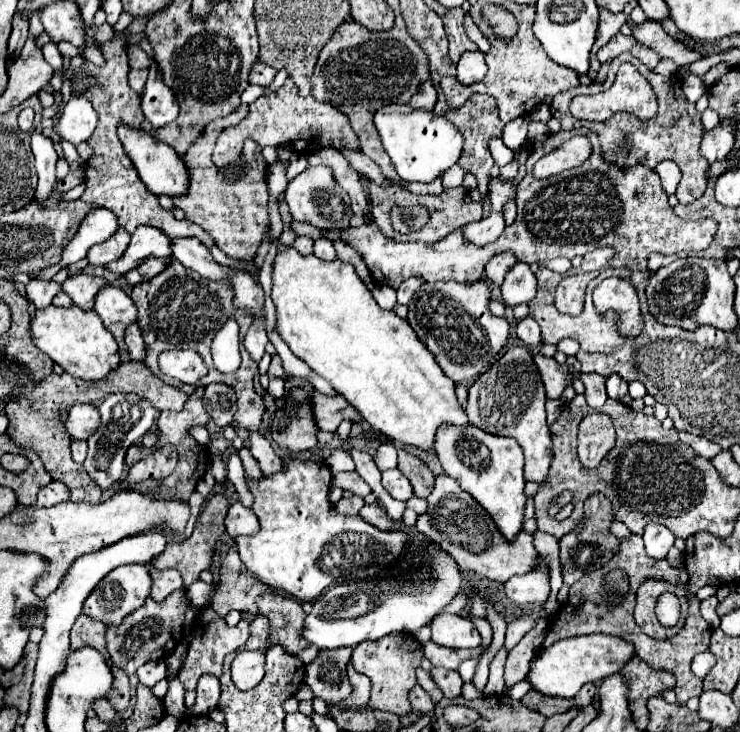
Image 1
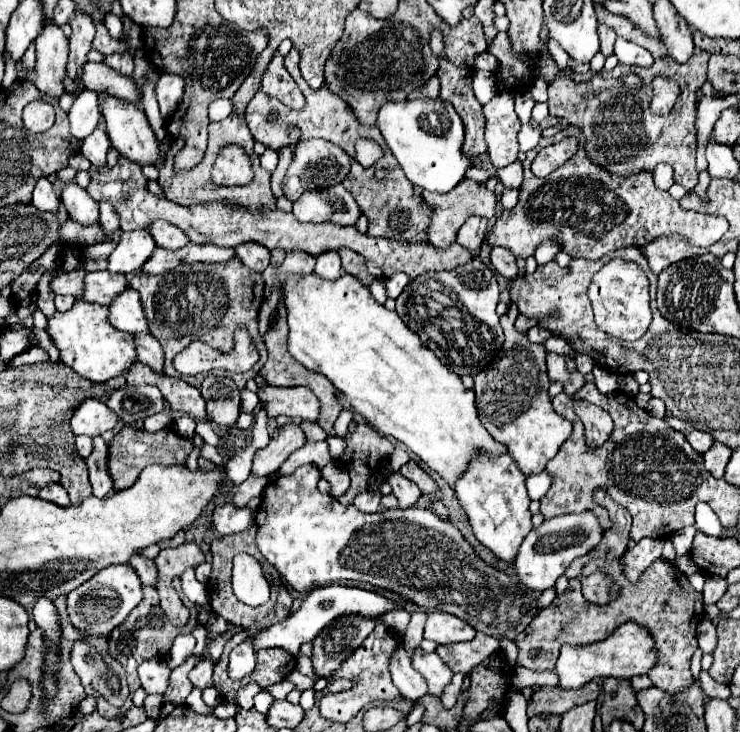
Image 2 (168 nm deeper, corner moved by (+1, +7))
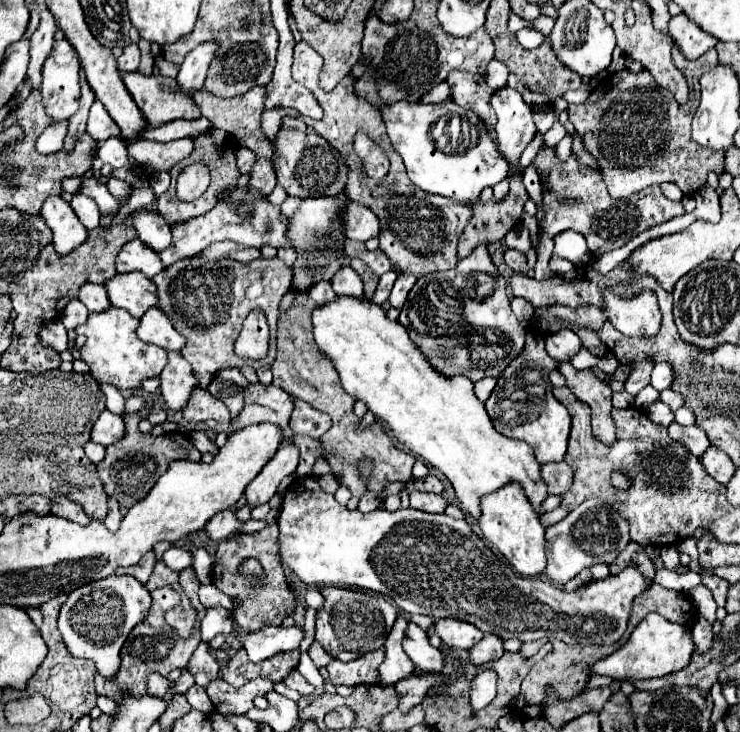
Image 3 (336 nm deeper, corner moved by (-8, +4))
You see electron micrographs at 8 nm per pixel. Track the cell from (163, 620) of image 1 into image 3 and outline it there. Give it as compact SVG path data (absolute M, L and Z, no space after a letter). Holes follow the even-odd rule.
M191 567L185 568L180 572L179 583L197 612L197 619L193 627L191 638L187 638L187 640L179 638L177 632L171 630L169 624L165 622L165 612L167 612L169 608L177 606L177 604L181 602L181 596L179 596L175 590L171 590L171 588L153 590L153 592L151 592L151 596L153 596L153 606L151 606L149 614L145 616L143 622L139 622L139 624L131 630L127 642L125 642L123 648L121 648L121 668L119 668L119 672L117 672L115 682L117 682L117 686L123 686L123 692L127 692L127 694L131 694L131 696L143 696L143 694L147 692L147 682L145 682L145 678L147 678L149 670L159 670L161 674L167 676L167 674L169 674L171 670L175 670L175 668L185 668L187 662L191 660L191 654L195 652L195 648L197 648L199 642L201 642L200 623L205 616L206 609L199 601L198 590L200 584Z

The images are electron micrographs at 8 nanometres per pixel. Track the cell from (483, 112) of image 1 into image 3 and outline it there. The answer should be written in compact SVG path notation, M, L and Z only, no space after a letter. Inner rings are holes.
M455 70L447 76L447 84L451 86L451 100L467 110L473 110L491 132L495 126L495 112L489 102L493 90L487 86L485 78L479 74Z

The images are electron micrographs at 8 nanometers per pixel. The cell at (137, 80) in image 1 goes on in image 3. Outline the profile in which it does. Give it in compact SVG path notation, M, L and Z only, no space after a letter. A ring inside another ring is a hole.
M137 44L125 46L123 54L117 58L117 68L121 72L135 72L137 66L139 66L139 56L141 56L141 52L139 52Z

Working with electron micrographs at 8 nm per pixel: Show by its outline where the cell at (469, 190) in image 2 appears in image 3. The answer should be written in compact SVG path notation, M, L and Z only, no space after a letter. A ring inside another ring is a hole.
M513 178L511 190L503 200L491 202L473 202L473 218L467 224L459 238L459 258L465 258L479 244L489 244L501 240L513 226L519 224L523 214L523 204L527 202L527 190L521 184L521 178Z

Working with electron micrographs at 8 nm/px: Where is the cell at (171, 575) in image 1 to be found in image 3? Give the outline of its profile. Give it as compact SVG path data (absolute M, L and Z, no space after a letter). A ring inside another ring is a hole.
M147 552L147 556L143 556L143 562L131 566L131 568L119 568L117 574L131 574L135 576L141 584L147 584L147 580L151 578L155 568L155 552Z

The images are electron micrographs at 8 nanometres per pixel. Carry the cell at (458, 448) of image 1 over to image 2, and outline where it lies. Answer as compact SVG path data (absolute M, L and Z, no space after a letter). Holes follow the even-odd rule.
M504 453L498 459L478 455L478 459L474 459L466 469L466 475L456 483L456 497L468 515L474 537L506 563L514 563L524 537L532 531L528 511L530 497L526 493L524 479L526 477L518 471L514 459L510 459L510 453Z

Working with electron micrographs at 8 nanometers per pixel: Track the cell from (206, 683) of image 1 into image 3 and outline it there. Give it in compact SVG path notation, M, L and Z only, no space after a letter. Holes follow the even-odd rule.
M201 642L197 646L197 650L193 652L193 658L187 666L187 670L193 674L195 684L201 688L207 688L211 680L215 680L219 676L219 664L217 660L211 656L209 646L205 642Z

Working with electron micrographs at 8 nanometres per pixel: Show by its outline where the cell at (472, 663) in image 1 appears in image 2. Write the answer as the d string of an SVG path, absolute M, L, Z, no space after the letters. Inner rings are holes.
M464 673L454 674L451 684L444 688L440 698L445 708L450 709L455 705L457 697L461 693L462 684L465 677L466 674Z

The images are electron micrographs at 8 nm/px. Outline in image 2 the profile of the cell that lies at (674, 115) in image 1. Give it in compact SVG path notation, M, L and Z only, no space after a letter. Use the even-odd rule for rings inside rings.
M696 49L686 63L676 63L668 55L656 59L652 67L642 69L634 65L616 65L608 73L598 73L588 83L574 83L568 75L560 75L548 87L550 115L566 117L570 125L582 127L586 137L584 149L588 159L618 177L632 177L640 171L654 171L658 163L670 163L674 167L674 181L688 191L698 183L696 169L696 91L706 81L708 53ZM636 73L642 79L640 89L626 89L618 81L622 75ZM668 75L680 83L680 95L674 109L660 117L650 111L652 101L652 77ZM692 77L692 81L688 79ZM692 85L692 87L690 87Z

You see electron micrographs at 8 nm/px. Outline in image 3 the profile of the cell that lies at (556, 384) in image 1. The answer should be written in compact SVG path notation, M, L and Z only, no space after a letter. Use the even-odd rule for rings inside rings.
M569 362L559 364L569 390L591 408L591 426L595 438L605 446L615 442L615 422L611 418L611 388L591 370L575 370Z

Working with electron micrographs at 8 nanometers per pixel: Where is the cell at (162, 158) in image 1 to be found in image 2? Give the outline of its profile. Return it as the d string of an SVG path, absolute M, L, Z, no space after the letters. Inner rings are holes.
M104 97L100 101L100 107L102 107L102 117L106 121L106 133L112 141L112 145L124 155L128 157L130 161L136 161L138 165L146 165L146 163L152 163L152 165L158 165L162 163L162 151L160 151L160 141L156 139L144 111L140 111L136 105L130 105L122 99L116 99L116 97Z

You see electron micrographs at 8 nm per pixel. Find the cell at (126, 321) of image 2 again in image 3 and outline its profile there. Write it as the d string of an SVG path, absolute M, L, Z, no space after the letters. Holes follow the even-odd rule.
M151 308L143 314L137 326L137 338L175 352L181 350L185 342L185 338L171 326L169 318L159 308Z

